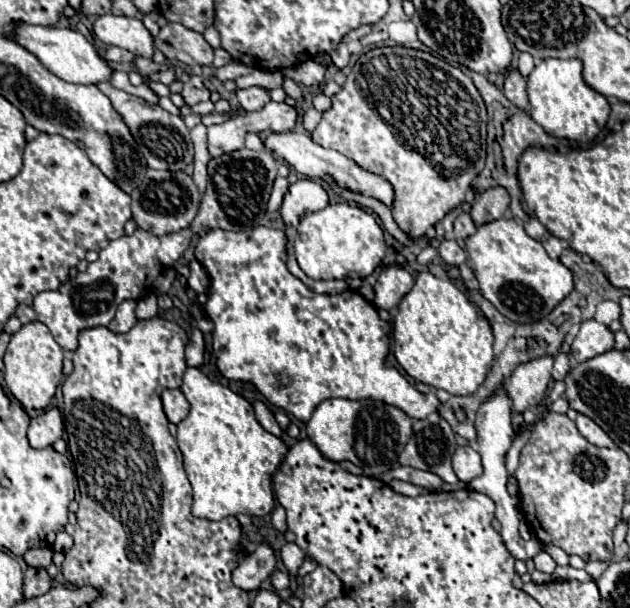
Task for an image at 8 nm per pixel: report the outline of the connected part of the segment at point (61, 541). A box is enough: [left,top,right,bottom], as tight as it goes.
[52,531,72,553]

